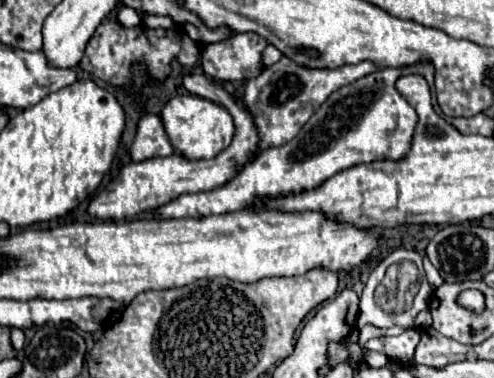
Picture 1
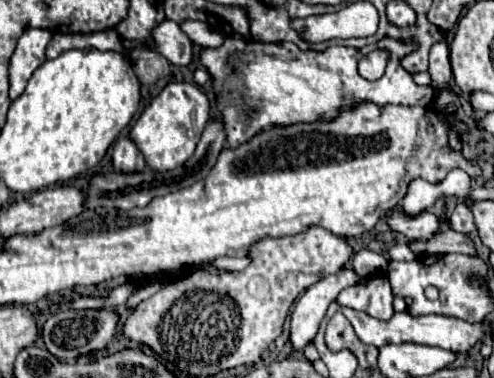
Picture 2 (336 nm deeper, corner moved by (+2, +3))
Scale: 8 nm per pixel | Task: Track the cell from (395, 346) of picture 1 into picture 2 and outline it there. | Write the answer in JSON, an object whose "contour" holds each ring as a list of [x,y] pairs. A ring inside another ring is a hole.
{"contour":[[[384,273],[370,275],[364,283],[356,283],[346,287],[338,295],[340,305],[350,305],[352,309],[362,309],[378,319],[390,319],[394,315],[392,309],[392,287]]]}

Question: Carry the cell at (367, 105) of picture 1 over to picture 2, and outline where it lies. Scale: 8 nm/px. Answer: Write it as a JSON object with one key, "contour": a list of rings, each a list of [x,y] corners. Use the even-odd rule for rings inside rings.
{"contour":[[[228,37],[224,43],[216,49],[210,47],[200,47],[198,49],[198,59],[200,63],[210,71],[214,91],[216,91],[216,107],[222,115],[224,129],[226,129],[226,145],[228,147],[238,147],[240,143],[250,141],[258,131],[270,127],[270,125],[292,125],[292,123],[312,123],[314,119],[334,119],[338,109],[342,105],[352,105],[356,101],[374,101],[376,105],[420,105],[420,107],[430,107],[432,105],[432,87],[420,87],[412,81],[412,75],[402,69],[400,59],[414,51],[414,43],[400,43],[392,39],[382,39],[374,45],[366,45],[362,49],[354,47],[328,47],[324,51],[314,51],[314,49],[300,49],[294,43],[260,43],[260,41],[230,41]],[[374,49],[384,49],[388,51],[388,63],[386,71],[378,81],[366,81],[358,73],[358,61],[368,55]]]}

